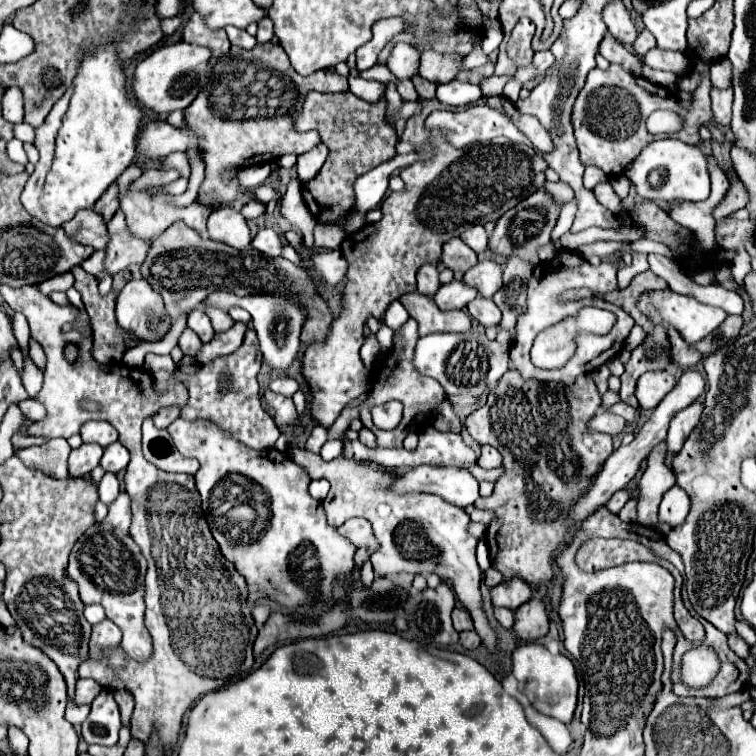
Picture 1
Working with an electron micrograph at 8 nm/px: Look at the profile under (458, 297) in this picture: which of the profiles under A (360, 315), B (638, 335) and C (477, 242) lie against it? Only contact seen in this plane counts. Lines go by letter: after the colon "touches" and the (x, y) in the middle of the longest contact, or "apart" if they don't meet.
A: apart
B: apart
C: apart

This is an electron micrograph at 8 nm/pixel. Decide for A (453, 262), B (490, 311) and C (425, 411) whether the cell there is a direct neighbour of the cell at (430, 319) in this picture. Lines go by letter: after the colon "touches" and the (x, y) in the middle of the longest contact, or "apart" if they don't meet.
A: apart
B: touches (469, 316)
C: touches (416, 323)

